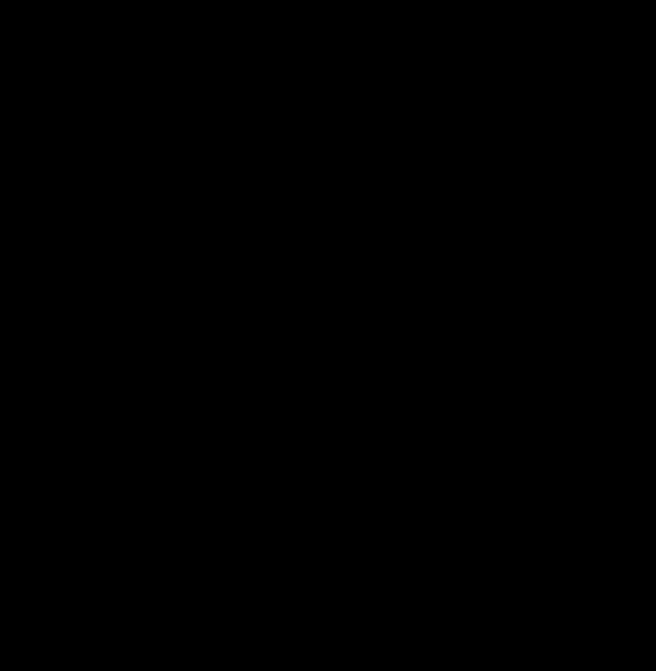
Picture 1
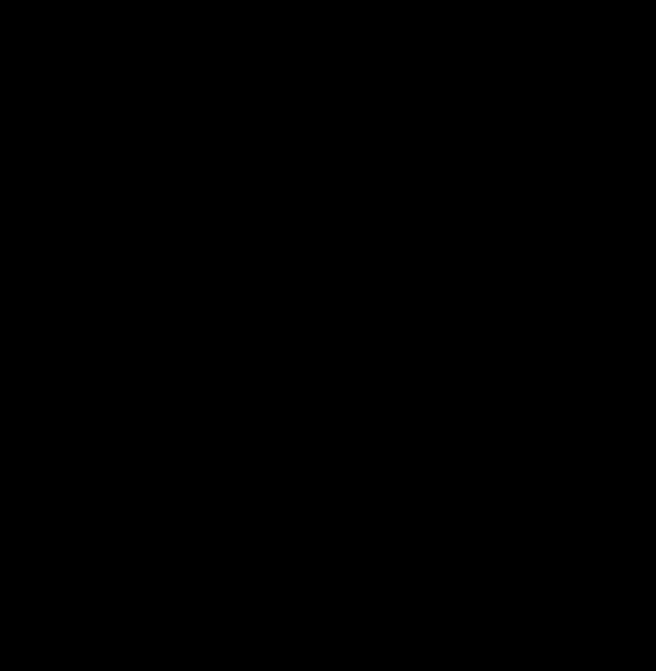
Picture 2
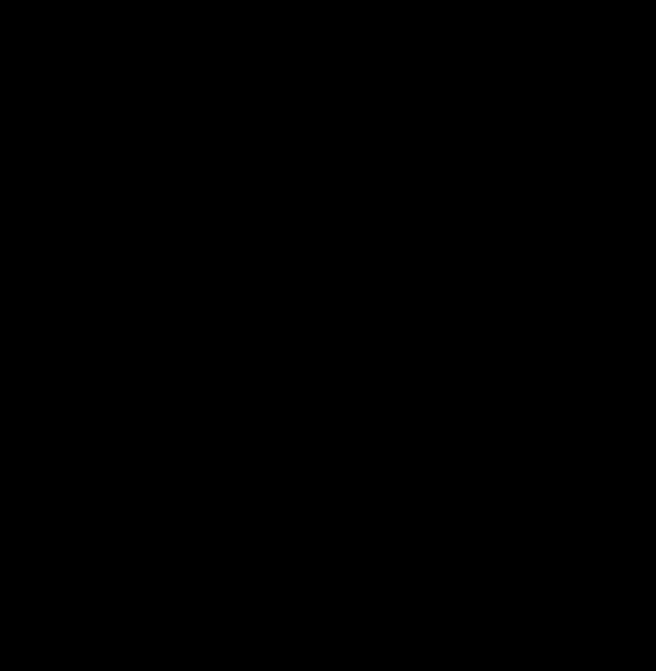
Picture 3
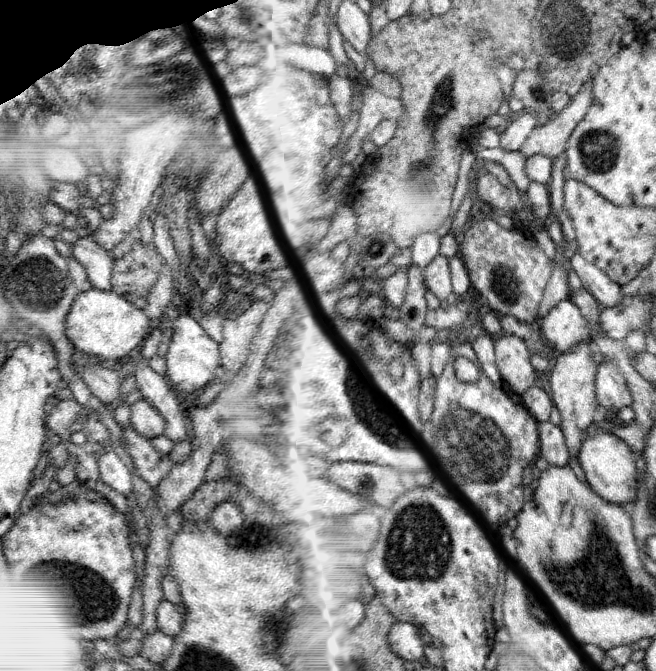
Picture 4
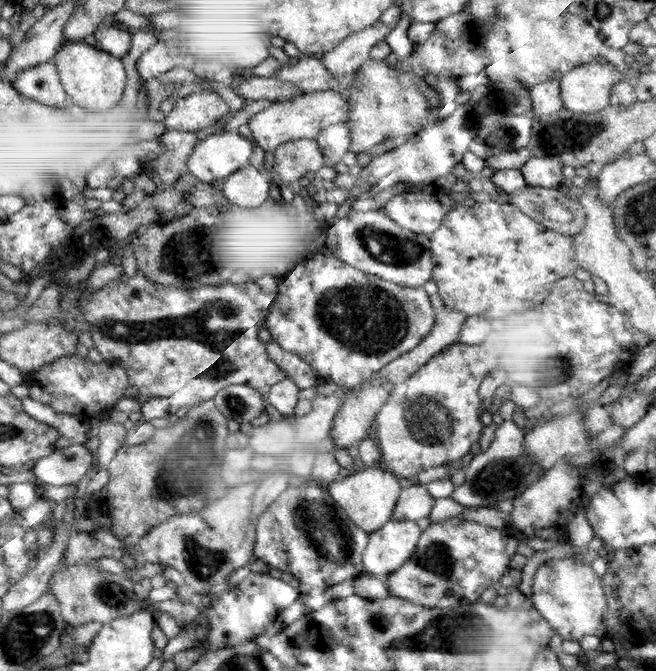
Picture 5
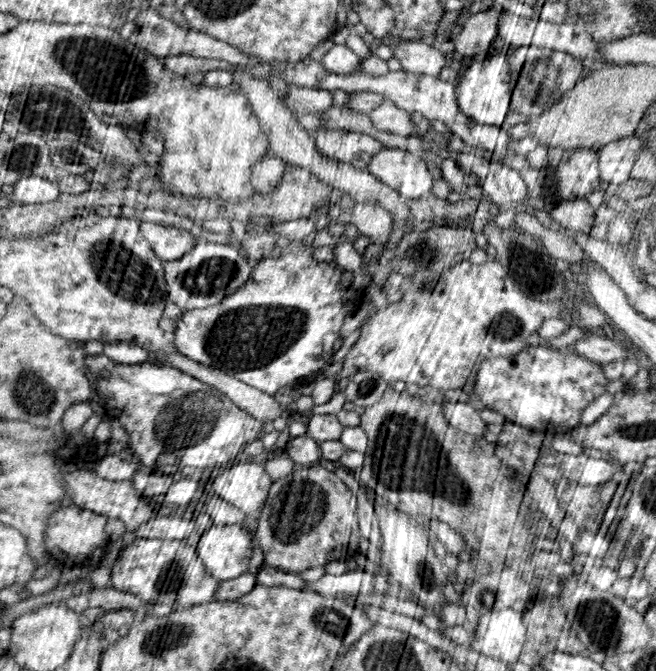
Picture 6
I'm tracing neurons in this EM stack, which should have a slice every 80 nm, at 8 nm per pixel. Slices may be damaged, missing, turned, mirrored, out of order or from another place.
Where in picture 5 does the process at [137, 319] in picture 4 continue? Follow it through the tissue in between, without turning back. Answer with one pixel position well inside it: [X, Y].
[93, 80]

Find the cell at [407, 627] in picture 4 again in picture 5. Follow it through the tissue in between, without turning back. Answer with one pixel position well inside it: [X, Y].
[547, 172]

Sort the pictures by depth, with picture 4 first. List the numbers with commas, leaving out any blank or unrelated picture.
4, 6, 5

